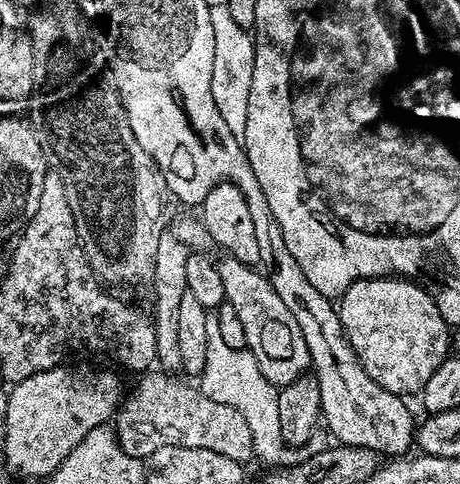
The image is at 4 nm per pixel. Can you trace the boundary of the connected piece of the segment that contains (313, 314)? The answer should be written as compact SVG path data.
M205 69L205 107L173 107L173 115L157 115L157 91L149 91L149 87L133 91L133 99L122 99L125 83L120 83L116 89L121 103L127 103L125 112L131 133L135 133L135 141L143 145L157 164L168 194L170 191L179 202L196 208L220 183L233 183L243 193L247 209L251 209L251 221L255 221L260 270L269 280L271 289L279 293L283 305L287 305L291 317L299 321L303 341L307 341L311 375L319 385L321 419L337 438L334 440L346 447L371 449L381 457L404 456L408 452L405 450L415 443L415 418L405 404L408 402L367 377L367 369L363 369L359 357L355 357L355 349L351 349L351 341L347 341L334 300L319 293L319 289L303 277L299 261L291 257L291 249L287 249L287 241L283 241L283 229L279 229L279 221L275 221L275 213L271 213L271 205L267 205L259 181L255 181L242 140L227 129L223 117L219 117L219 109L215 109L215 97L211 97L211 69Z

